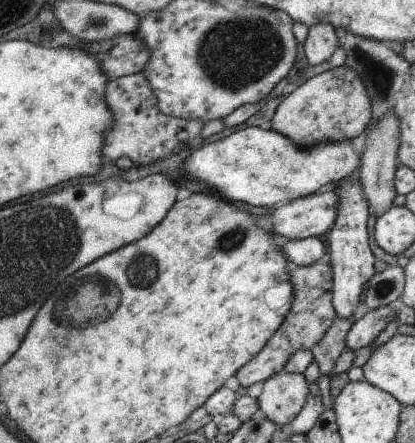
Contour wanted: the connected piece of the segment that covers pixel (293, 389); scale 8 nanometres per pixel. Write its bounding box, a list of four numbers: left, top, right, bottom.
[257,371,309,426]

